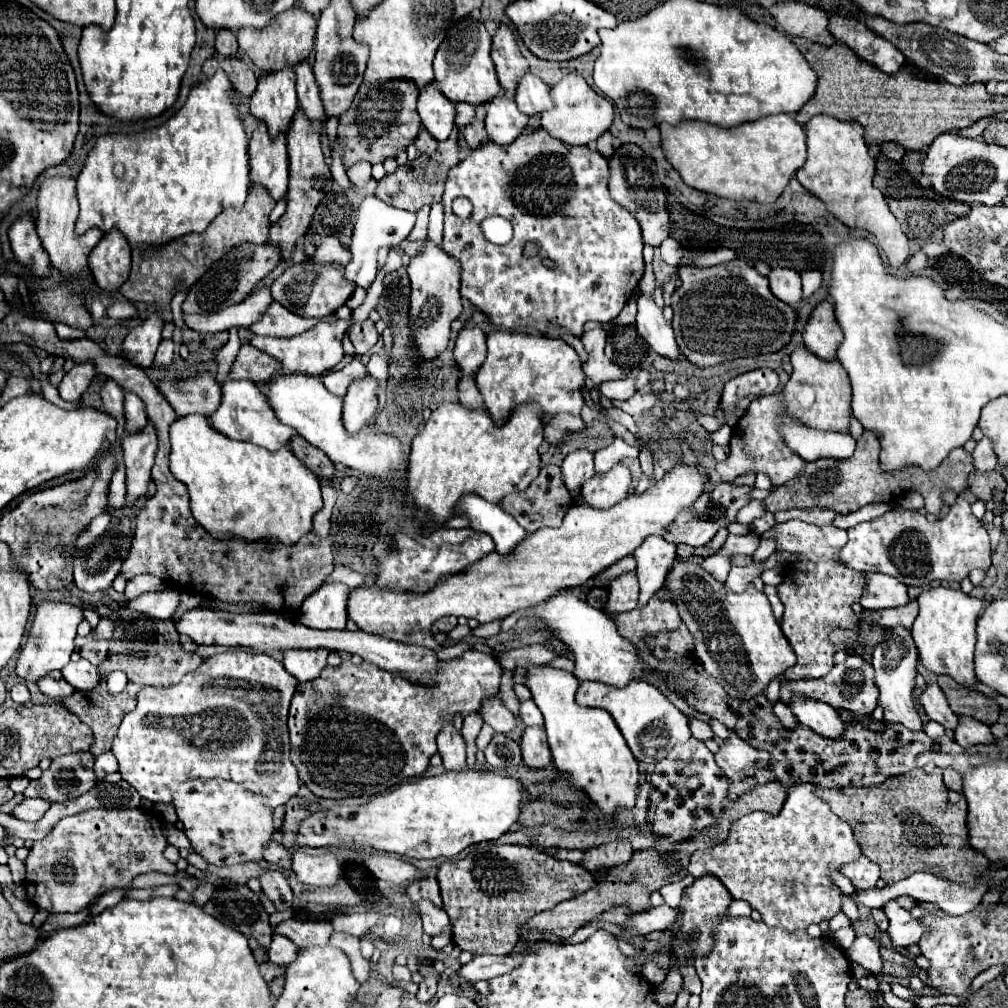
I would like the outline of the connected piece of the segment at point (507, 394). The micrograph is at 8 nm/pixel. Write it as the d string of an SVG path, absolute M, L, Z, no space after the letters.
M500 332L488 334L488 358L476 372L476 384L484 396L484 406L492 418L502 424L514 406L538 402L544 414L544 438L558 444L566 432L582 430L580 410L584 406L580 390L584 388L584 372L576 350L564 340L550 340L542 334Z

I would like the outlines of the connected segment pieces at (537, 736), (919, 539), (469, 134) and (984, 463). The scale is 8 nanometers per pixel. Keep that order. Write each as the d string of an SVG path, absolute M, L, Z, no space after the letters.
M528 726L520 740L522 748L522 762L532 768L544 768L550 764L550 748L546 742L544 726Z
M958 498L940 520L928 520L916 510L888 510L884 516L848 528L848 542L840 548L844 566L866 572L882 572L906 586L930 586L936 582L960 582L974 568L990 568L990 540L984 524L970 512L970 504Z
M474 118L466 128L464 128L464 140L470 148L478 148L482 142L488 140L486 136L486 128L484 128L484 122L480 122L478 118Z
M982 438L978 442L972 456L974 456L976 470L980 470L980 472L990 472L996 468L996 452L992 450L992 442L988 442L988 438Z

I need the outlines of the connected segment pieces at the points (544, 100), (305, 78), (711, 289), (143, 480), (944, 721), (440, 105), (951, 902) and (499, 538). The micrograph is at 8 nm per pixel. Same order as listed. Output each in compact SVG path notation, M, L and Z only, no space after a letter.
M526 72L516 86L516 94L514 100L520 108L520 112L532 116L532 114L540 114L548 108L554 106L552 98L550 98L550 86L546 86L538 76L534 76L532 72Z
M306 60L296 66L296 92L298 92L300 108L312 120L314 128L320 130L322 120L326 120L326 116L324 116L324 106L322 106L322 100L320 100L318 84L316 84L312 68Z
M734 260L710 268L682 266L678 276L682 286L672 294L672 328L678 348L692 364L714 366L742 356L776 352L788 344L796 310L774 298L766 276L758 274L750 264Z
M154 432L124 436L122 448L126 464L126 498L128 502L134 502L148 490L150 470L154 466L154 456L158 450L158 436Z
M936 682L926 684L926 688L920 694L920 706L924 708L926 716L934 722L940 722L944 728L954 730L956 728L956 720L958 716L950 710L944 692L940 690L940 686Z
M430 82L418 94L418 114L422 124L436 140L446 140L454 128L454 104Z
M916 872L916 874L912 874L912 876L908 876L908 878L900 880L900 882L896 882L892 886L884 886L884 890L866 890L864 894L852 894L852 900L858 902L858 904L864 904L868 908L882 908L884 902L888 902L892 898L898 898L902 894L908 894L908 896L912 896L916 900L934 902L942 910L946 910L948 914L956 916L956 914L964 914L964 912L974 910L974 906L980 904L982 896L988 892L988 888L990 888L990 874L988 872L982 874L982 878L976 882L974 888L964 886L964 884L954 884L954 882L948 882L948 880L942 880L942 878L936 878L936 876L928 874L928 872Z
M464 494L456 506L456 514L468 518L472 530L488 534L496 544L496 552L502 556L512 554L512 550L528 536L512 514L478 494Z

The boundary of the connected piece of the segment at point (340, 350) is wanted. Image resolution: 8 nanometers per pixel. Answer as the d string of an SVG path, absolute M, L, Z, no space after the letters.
M353 316L347 320L338 319L336 322L328 322L328 320L318 320L318 324L310 330L306 330L300 336L292 336L292 338L272 338L272 336L252 336L250 344L268 352L270 356L274 356L276 360L280 360L284 366L282 374L322 374L324 370L332 370L342 358L344 358L344 346L342 346L342 338L344 338L344 330L351 324Z

